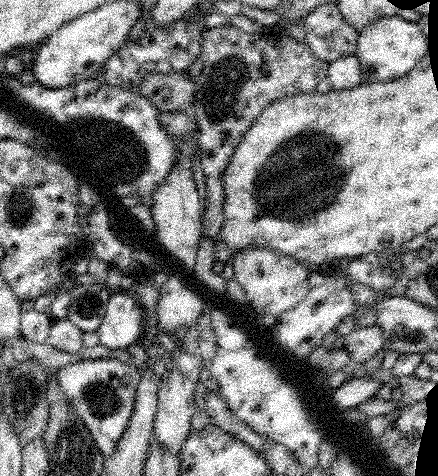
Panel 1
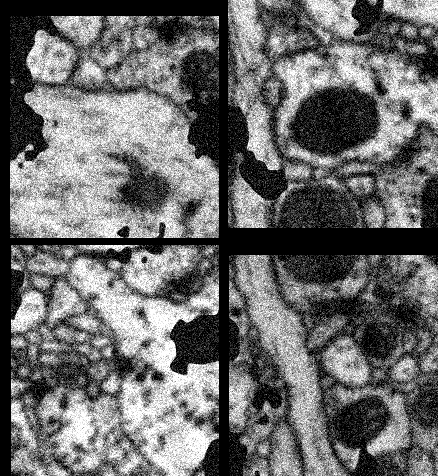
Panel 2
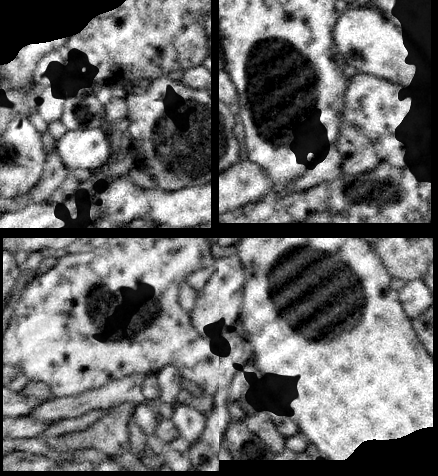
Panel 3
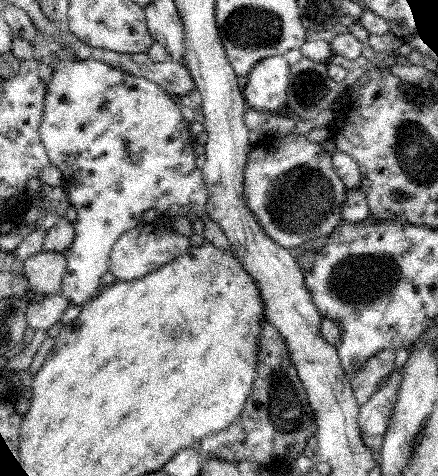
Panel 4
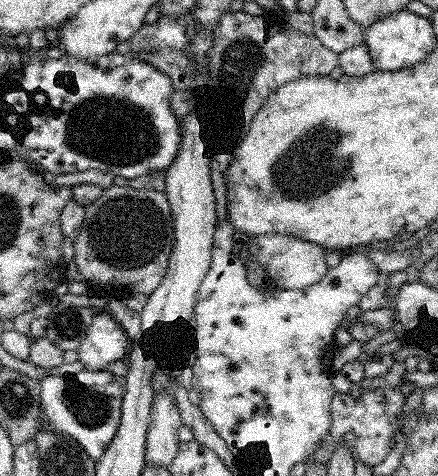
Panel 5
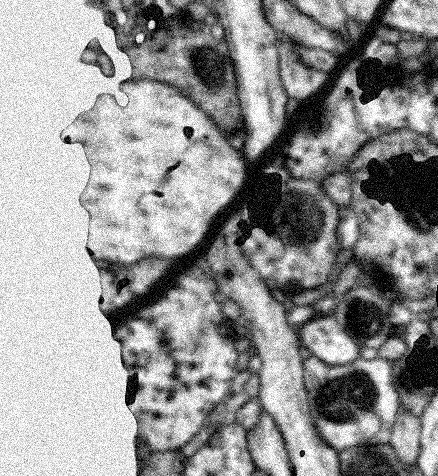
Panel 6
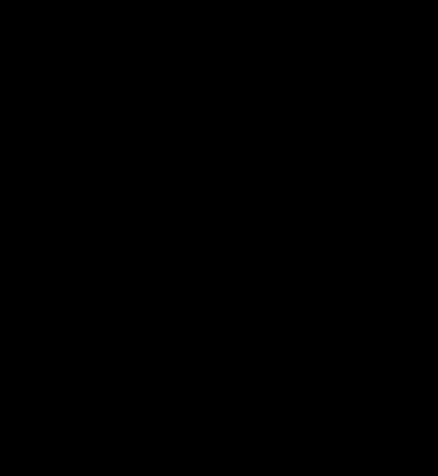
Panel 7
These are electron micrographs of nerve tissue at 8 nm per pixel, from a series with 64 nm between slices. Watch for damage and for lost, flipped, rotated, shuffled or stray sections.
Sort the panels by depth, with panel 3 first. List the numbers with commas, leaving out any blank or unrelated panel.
3, 1, 5, 2, 4, 6

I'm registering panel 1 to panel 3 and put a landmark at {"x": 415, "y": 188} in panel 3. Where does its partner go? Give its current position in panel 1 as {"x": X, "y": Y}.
{"x": 231, "y": 46}

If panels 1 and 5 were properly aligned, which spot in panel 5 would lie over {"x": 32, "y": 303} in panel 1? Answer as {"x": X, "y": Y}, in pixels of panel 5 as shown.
{"x": 13, "y": 323}

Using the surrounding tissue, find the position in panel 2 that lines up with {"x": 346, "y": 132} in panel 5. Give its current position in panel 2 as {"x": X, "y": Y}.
{"x": 100, "y": 148}

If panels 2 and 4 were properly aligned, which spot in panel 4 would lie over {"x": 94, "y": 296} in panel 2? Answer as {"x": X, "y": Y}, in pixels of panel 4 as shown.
{"x": 75, "y": 259}

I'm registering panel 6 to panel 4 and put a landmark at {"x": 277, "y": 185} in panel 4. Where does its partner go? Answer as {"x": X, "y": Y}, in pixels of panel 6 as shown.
{"x": 281, "y": 243}

